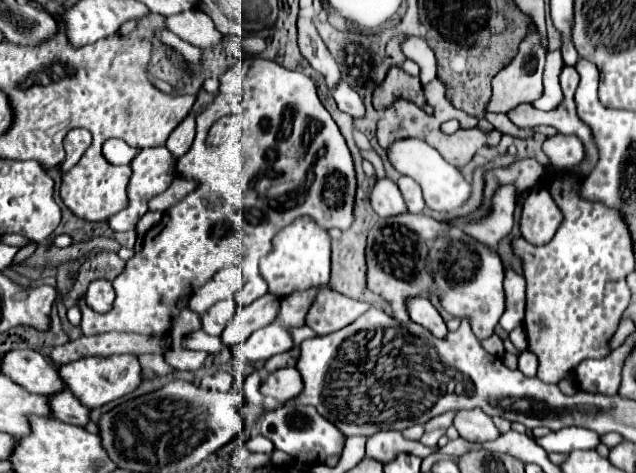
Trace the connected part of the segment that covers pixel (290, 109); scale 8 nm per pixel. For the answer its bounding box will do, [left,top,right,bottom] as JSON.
[76,57,356,337]

